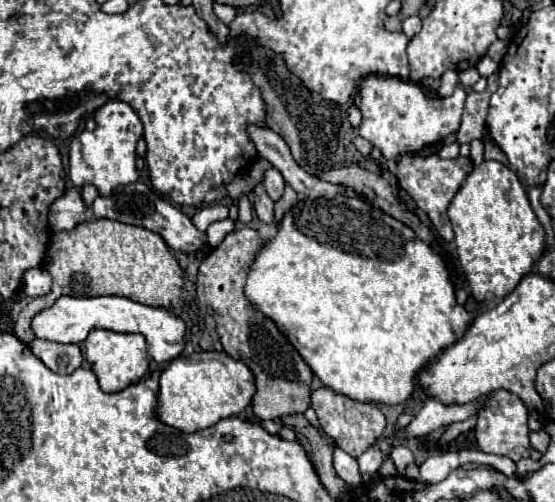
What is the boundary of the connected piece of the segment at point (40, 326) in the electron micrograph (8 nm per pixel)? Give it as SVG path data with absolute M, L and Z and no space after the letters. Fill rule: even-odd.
M59 297L55 305L33 317L33 333L39 339L55 343L81 343L91 329L109 329L119 333L141 333L147 339L147 351L157 363L179 357L185 349L185 321L163 307L149 307L127 297Z

